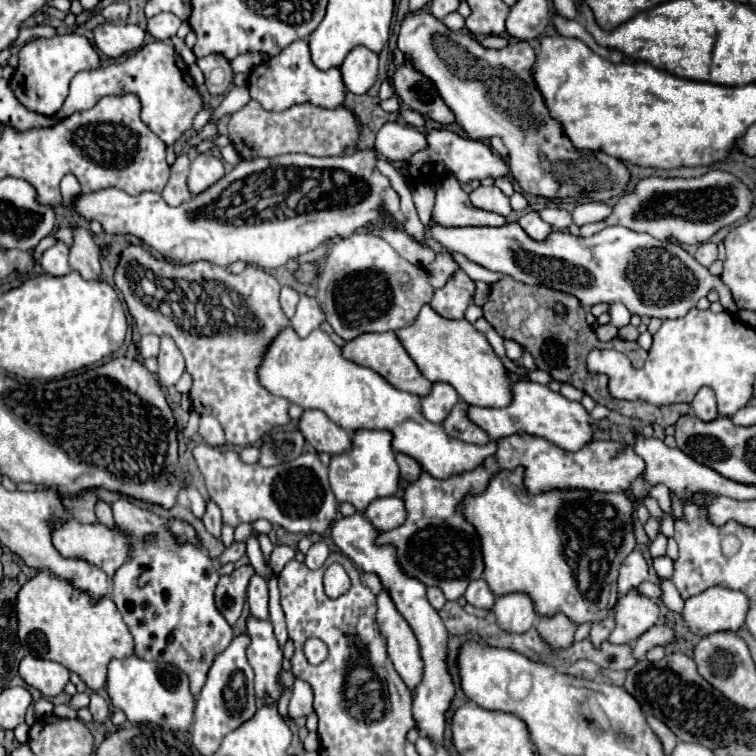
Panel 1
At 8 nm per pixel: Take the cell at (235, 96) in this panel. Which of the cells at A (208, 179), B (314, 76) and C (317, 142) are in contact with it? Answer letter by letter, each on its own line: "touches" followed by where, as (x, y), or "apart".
A: apart
B: touches (248, 91)
C: touches (242, 107)

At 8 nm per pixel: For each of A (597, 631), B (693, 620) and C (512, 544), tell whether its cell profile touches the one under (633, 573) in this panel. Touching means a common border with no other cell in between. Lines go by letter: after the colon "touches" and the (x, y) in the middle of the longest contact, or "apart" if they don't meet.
A: apart
B: apart
C: touches (618, 573)

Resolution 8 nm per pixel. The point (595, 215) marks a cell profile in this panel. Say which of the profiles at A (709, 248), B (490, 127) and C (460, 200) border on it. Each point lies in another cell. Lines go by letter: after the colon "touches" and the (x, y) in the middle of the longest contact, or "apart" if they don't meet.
A: apart
B: touches (599, 201)
C: apart

